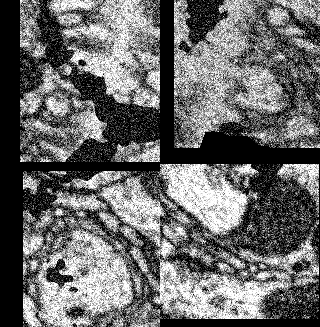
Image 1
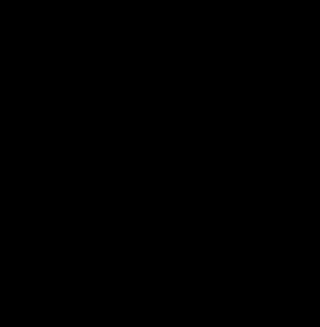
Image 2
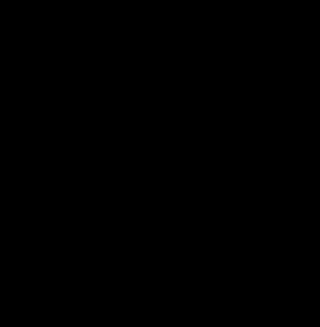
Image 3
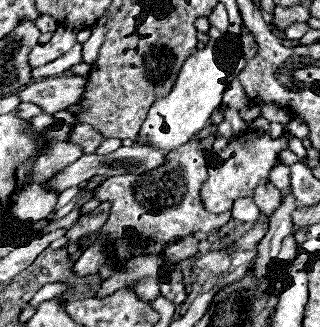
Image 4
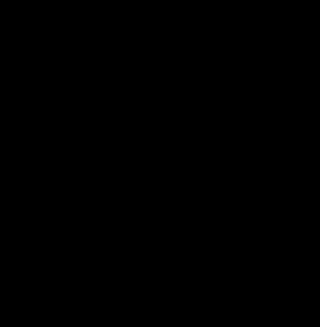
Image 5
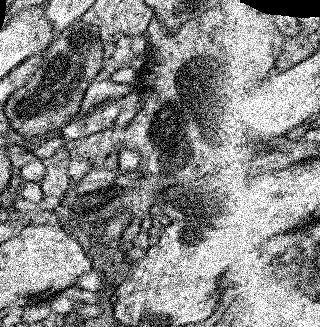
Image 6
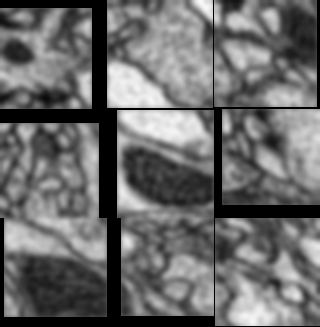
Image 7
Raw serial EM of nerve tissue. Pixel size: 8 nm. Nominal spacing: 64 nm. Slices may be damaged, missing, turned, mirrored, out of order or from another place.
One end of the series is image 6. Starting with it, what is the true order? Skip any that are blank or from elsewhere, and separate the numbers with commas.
6, 1, 4, 7

